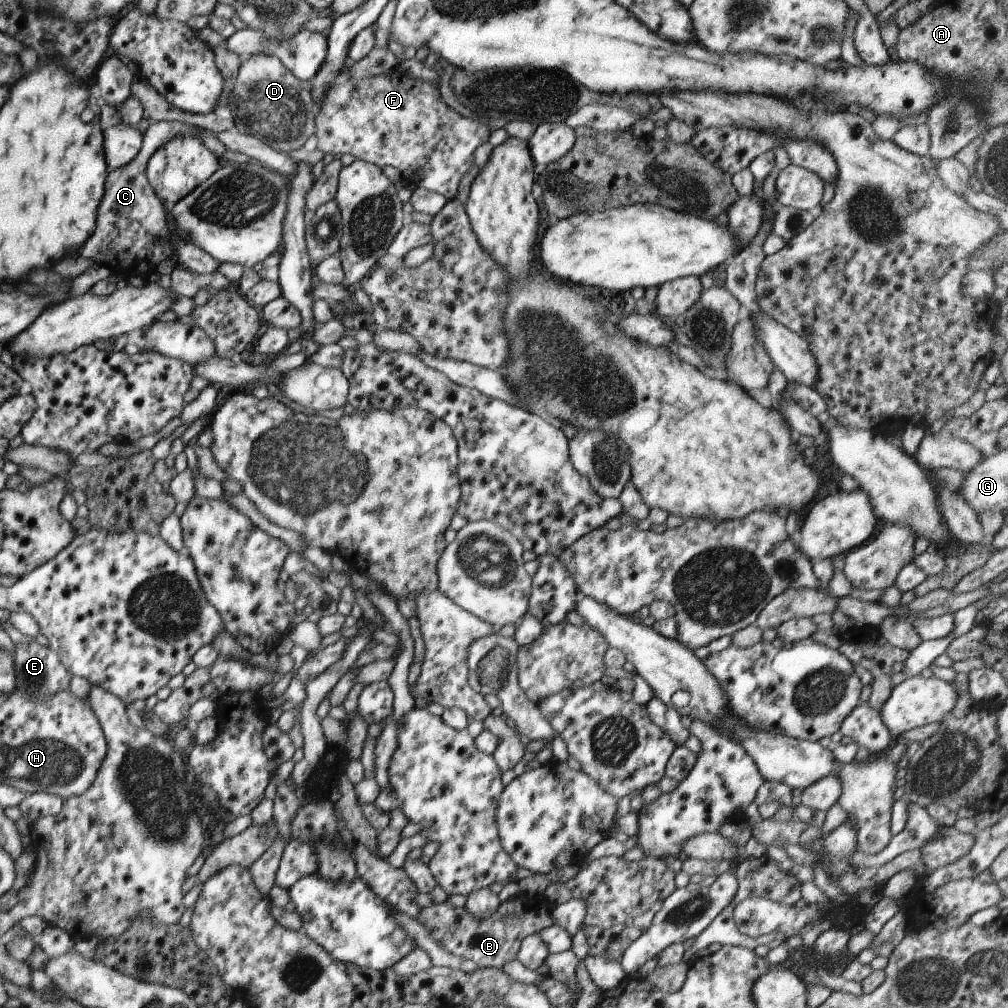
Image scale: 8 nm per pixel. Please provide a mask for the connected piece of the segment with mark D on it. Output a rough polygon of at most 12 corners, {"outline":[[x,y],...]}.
{"outline":[[271,54],[241,63],[235,129],[291,153],[315,133],[310,83]]}

